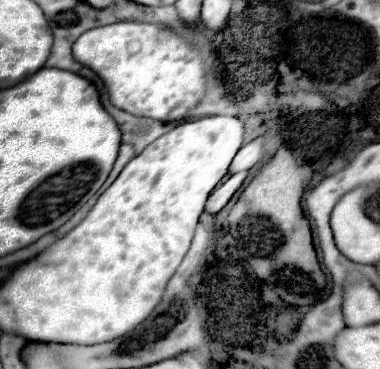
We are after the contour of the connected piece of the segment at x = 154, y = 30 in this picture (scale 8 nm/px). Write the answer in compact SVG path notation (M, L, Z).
M120 21L94 27L76 39L72 55L104 81L114 107L136 117L158 121L182 119L196 107L206 89L206 73L200 53L164 25Z

